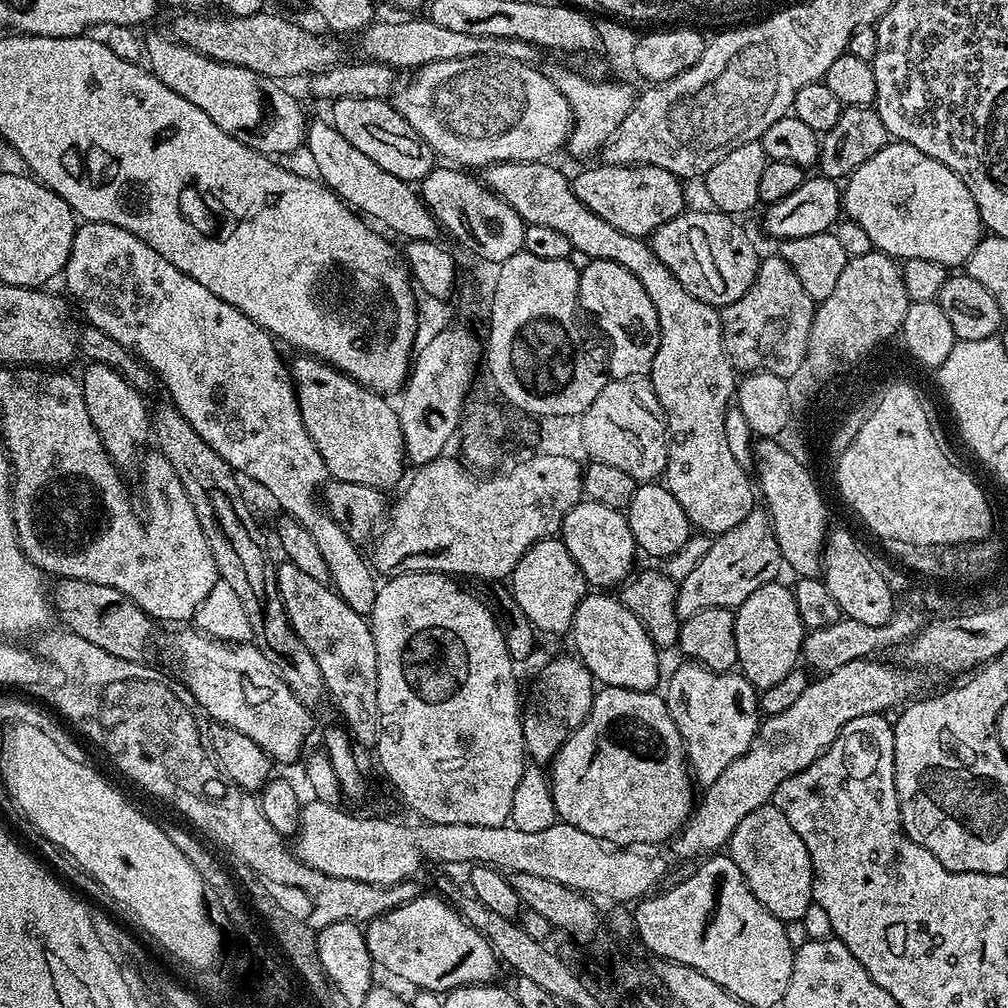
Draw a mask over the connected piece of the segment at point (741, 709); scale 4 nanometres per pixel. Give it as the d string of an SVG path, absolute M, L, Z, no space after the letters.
M680 663L684 664L678 665L669 676L667 673L668 689L663 689L662 699L678 726L693 781L707 786L718 782L730 762L746 754L762 723L760 698L758 689L739 671L712 672L703 664Z

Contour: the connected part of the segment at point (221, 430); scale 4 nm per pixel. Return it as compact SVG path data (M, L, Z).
M84 222L77 227L74 234L74 246L70 246L70 258L62 273L63 280L65 286L68 287L67 295L73 301L76 299L80 303L80 308L84 311L85 316L83 319L87 323L93 324L98 330L102 330L110 338L114 338L114 342L118 342L118 346L132 352L147 368L152 369L158 377L159 383L161 380L168 387L168 392L172 395L171 403L184 415L186 422L190 422L190 426L194 426L194 430L198 430L202 442L206 442L206 446L210 446L210 450L214 450L214 454L221 456L232 467L233 472L237 474L245 472L254 483L261 484L276 499L277 506L284 511L281 513L285 517L298 521L308 531L310 538L314 538L320 556L326 562L329 581L346 604L362 617L371 615L378 587L377 581L374 582L373 569L369 566L367 559L362 558L361 549L348 537L346 530L342 526L338 526L338 522L334 522L334 518L330 518L330 514L324 510L323 503L318 499L322 485L329 479L328 468L322 462L322 454L318 454L314 442L306 434L306 428L302 426L296 394L289 380L290 372L286 364L280 361L280 352L276 349L277 341L269 336L263 328L258 327L253 320L246 318L246 314L242 314L237 308L230 306L230 302L222 302L222 298L218 298L218 294L210 294L210 290L206 290L206 286L202 286L202 282L194 282L194 278L190 278L190 274L182 274L182 270L178 270L178 266L174 266L174 262L166 262L166 258L162 258L162 254L158 254L158 250L150 250L150 246L146 246L146 242L142 242L142 238L130 234L130 230L122 230L113 224Z

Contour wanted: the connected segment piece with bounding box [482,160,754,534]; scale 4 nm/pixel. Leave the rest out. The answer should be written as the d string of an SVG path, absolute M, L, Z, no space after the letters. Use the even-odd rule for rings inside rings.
M531 160L530 162L502 162L501 164L490 164L482 172L482 183L487 186L495 194L501 196L515 212L524 219L525 225L537 224L538 226L550 226L550 230L558 230L560 234L566 234L566 238L570 238L573 249L577 253L581 252L584 258L588 260L605 260L606 262L618 262L618 266L626 266L626 270L630 270L630 274L634 274L634 278L638 278L638 282L642 282L642 287L646 290L646 294L650 296L650 302L654 302L658 322L660 323L660 341L658 342L658 350L654 354L654 362L652 363L652 371L650 379L654 394L657 395L658 402L665 414L665 422L668 425L668 461L665 464L664 473L662 475L663 483L670 490L670 494L674 494L674 498L678 498L678 506L682 506L682 510L686 514L688 523L693 529L700 534L719 534L730 530L734 526L738 526L738 522L742 522L742 518L746 518L746 514L750 514L754 507L754 484L750 479L749 473L738 462L734 462L734 454L730 454L730 446L726 446L726 428L724 426L724 415L728 412L730 405L733 403L736 395L736 386L738 383L737 369L733 368L732 363L728 361L728 355L724 352L722 346L722 326L720 325L720 312L713 308L712 305L702 302L698 298L694 298L694 294L690 294L678 282L674 274L670 274L670 270L666 270L666 266L662 266L662 262L658 258L658 254L652 252L652 245L647 239L639 236L631 236L630 234L622 234L622 230L614 230L614 226L610 226L610 222L606 222L603 218L598 218L598 214L594 214L594 210L590 210L586 206L582 206L582 202L574 194L569 177L563 176L556 168L551 168L551 163Z

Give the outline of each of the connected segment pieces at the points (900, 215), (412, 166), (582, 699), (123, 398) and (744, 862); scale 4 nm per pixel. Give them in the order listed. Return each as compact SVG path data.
M890 142L848 177L842 188L842 212L866 230L875 251L901 261L922 258L952 270L955 264L967 265L982 239L982 225L962 178L945 164L933 164L928 156L917 154L914 145Z
M342 98L331 101L332 116L330 122L361 154L366 154L370 162L382 166L386 174L394 174L394 178L402 178L409 182L419 182L430 174L430 170L437 167L438 157L432 147L425 142L402 118L402 114L387 99L374 98Z
M575 655L550 661L537 674L522 704L522 738L527 759L544 765L552 761L556 751L572 737L572 731L584 724L590 714L593 695L594 681L590 670Z
M89 363L82 375L86 414L98 430L98 438L117 469L125 470L136 460L136 448L140 448L150 436L150 408L144 405L145 397L122 378L110 366Z
M769 802L754 814L746 814L733 830L726 845L726 855L742 870L742 878L750 886L754 898L770 910L779 920L804 920L808 907L813 907L812 863L806 850L806 842L794 834L794 826L786 822L786 814Z

